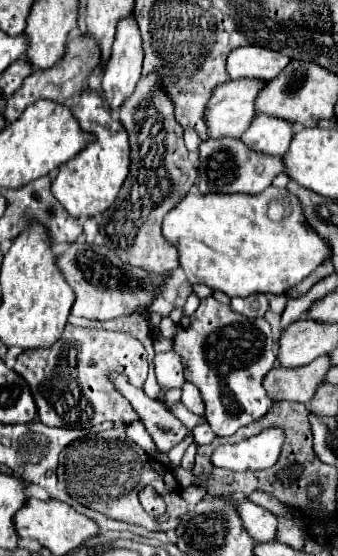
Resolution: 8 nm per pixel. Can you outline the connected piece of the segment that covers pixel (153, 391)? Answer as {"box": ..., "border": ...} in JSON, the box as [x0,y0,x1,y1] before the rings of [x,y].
{"box":[142,366,158,398],"border":[[[150,366],[150,372],[148,372],[148,378],[146,378],[146,384],[142,386],[142,390],[150,396],[150,398],[158,398],[158,384],[156,384],[156,378],[154,378],[154,366]]]}

